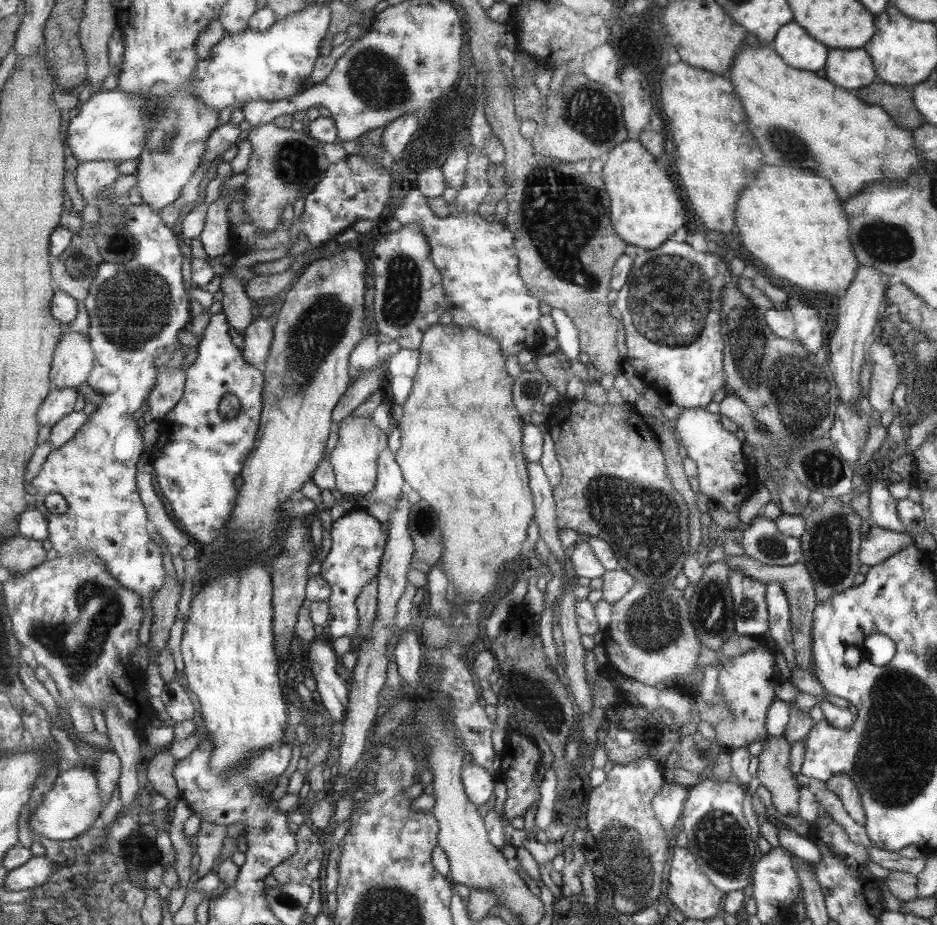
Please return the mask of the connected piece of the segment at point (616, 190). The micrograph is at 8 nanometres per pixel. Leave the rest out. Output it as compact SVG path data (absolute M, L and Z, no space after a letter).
M633 140L617 144L603 166L603 180L605 188L609 188L609 199L613 200L613 228L617 228L617 236L621 236L625 243L653 250L669 238L669 230L673 234L683 226L685 214L673 182L655 166L647 152Z

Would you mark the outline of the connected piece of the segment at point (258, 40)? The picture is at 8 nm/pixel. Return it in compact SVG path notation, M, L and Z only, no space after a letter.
M311 2L292 15L279 19L265 32L253 32L250 29L237 34L228 32L228 35L212 50L209 58L201 58L197 72L192 78L196 95L199 95L206 105L217 110L233 106L235 102L244 104L251 101L273 102L299 95L301 90L312 85L311 82L307 82L307 76L313 72L313 64L319 58L319 42L327 34L327 26L329 26L329 8Z

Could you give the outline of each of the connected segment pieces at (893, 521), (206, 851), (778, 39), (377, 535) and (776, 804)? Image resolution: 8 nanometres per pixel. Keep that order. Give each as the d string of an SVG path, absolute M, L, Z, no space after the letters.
M872 479L867 485L869 493L869 518L866 525L876 526L891 532L906 533L896 513L896 500L888 491L887 482Z
M202 821L201 827L197 832L197 853L200 857L197 869L198 878L207 876L215 866L215 860L221 856L223 840L229 834L227 826L215 824L214 822Z
M787 23L781 27L770 45L785 64L794 69L815 73L827 62L829 48L809 38L797 24Z
M354 509L332 521L330 536L330 549L320 564L319 572L330 588L326 604L329 605L328 616L332 619L329 619L327 632L332 640L348 637L354 641L356 647L367 640L357 635L360 622L356 599L366 584L370 584L370 580L374 580L378 575L379 558L382 558L388 534L381 530L381 524L375 518Z
M768 736L758 754L758 785L769 791L773 808L783 816L801 816L801 786L789 769L790 743L783 736Z

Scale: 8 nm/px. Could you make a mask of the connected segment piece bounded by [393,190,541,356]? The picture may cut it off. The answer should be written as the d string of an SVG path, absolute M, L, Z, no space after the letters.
M409 191L400 200L400 205L393 213L394 219L403 225L417 225L428 241L429 252L433 266L440 273L448 298L448 312L451 314L451 323L461 324L462 327L476 328L485 336L493 337L501 345L505 356L516 355L521 350L533 350L541 343L539 340L537 320L539 320L539 304L526 288L519 275L519 258L513 252L513 233L505 230L501 222L489 224L485 219L474 212L452 214L451 216L437 217L419 191Z

